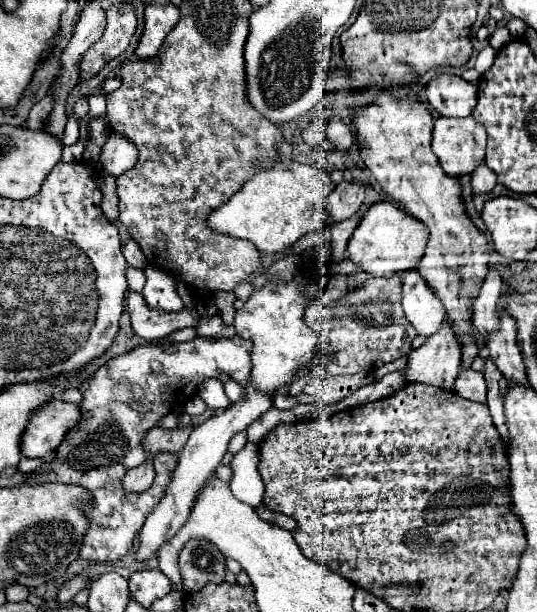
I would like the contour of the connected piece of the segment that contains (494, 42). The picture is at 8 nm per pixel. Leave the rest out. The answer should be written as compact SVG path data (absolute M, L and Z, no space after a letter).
M499 27L499 29L495 29L493 33L491 33L491 37L489 37L489 45L493 47L493 49L501 49L503 45L507 45L511 41L511 35L509 35L509 29L507 27Z

